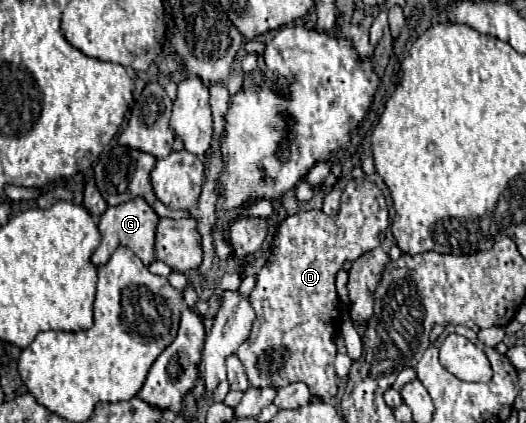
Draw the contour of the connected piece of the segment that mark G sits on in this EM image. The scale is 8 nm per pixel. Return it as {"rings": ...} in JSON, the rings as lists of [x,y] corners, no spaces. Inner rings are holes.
{"rings":[[[133,198],[125,204],[119,204],[119,206],[109,206],[101,220],[99,220],[99,232],[101,232],[101,244],[99,248],[93,252],[91,256],[91,262],[95,266],[103,266],[109,256],[115,252],[117,246],[127,246],[129,250],[133,250],[141,262],[145,266],[149,266],[153,260],[155,260],[155,228],[157,228],[157,222],[159,222],[159,216],[153,212],[153,208],[143,200],[143,198]]]}

